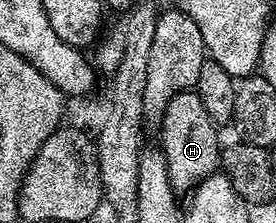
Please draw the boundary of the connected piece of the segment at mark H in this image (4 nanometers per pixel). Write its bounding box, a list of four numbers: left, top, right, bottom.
[157,90,221,193]

